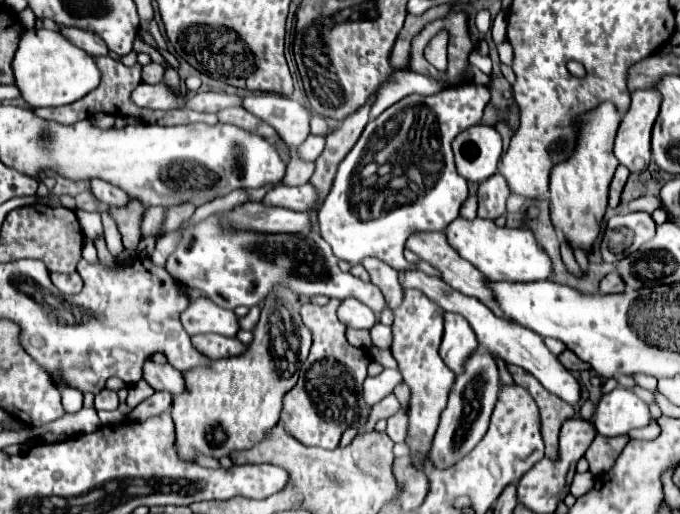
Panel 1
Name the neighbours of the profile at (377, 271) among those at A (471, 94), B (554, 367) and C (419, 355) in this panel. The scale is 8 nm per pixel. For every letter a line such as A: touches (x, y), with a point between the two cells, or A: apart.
A: touches (381, 260)
B: touches (399, 281)
C: touches (401, 300)

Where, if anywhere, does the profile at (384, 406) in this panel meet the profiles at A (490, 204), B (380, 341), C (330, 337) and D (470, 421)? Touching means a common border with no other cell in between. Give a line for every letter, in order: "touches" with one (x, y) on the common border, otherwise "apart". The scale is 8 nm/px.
A: apart
B: apart
C: touches (367, 419)
D: apart

